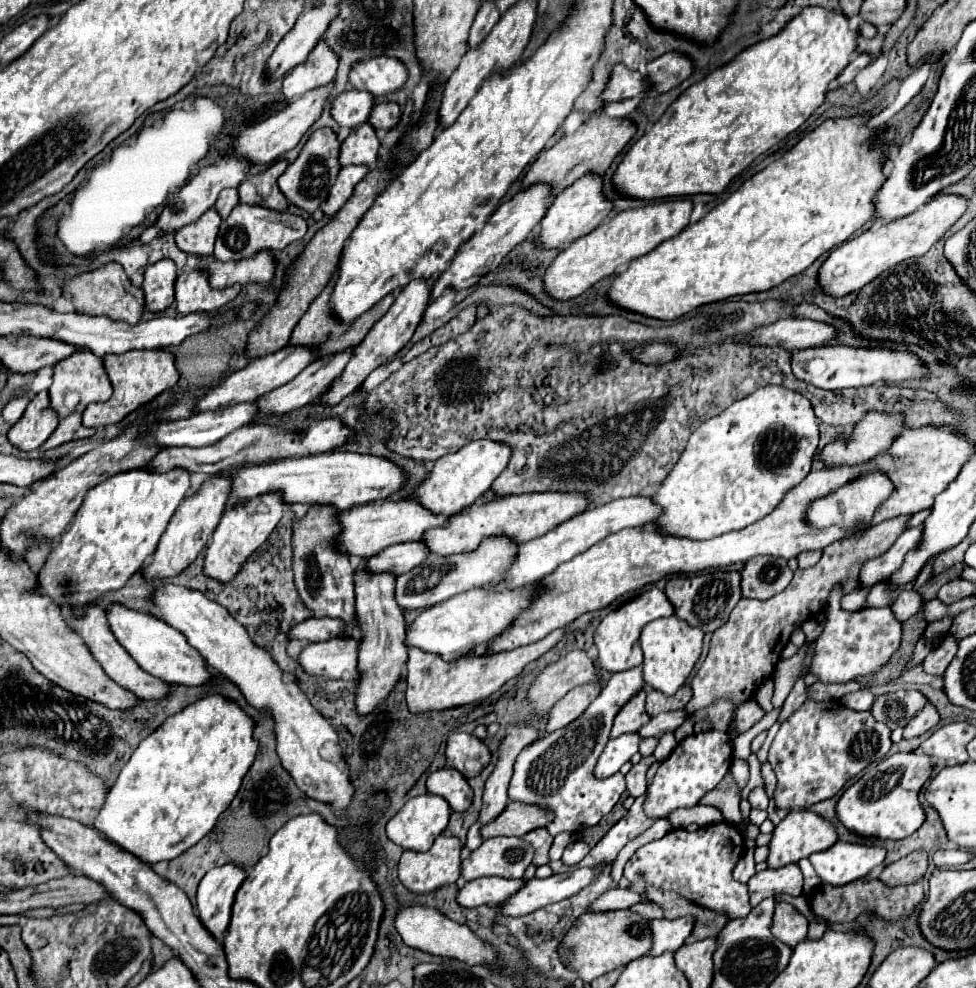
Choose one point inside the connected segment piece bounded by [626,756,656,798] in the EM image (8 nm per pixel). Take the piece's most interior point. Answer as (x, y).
(636, 779)

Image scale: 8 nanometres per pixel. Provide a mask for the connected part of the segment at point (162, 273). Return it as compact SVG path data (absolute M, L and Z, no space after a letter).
M160 260L146 268L142 290L146 296L146 308L150 312L164 312L174 302L176 264L172 260Z

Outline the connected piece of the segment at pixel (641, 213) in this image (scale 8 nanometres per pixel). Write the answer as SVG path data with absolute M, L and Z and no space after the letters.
M664 200L664 202L650 202L642 208L630 208L604 220L596 230L578 238L554 258L554 262L548 266L542 278L546 294L562 302L580 296L596 282L624 270L630 264L630 260L648 254L660 242L670 240L672 236L682 232L690 222L690 212L692 212L690 200Z

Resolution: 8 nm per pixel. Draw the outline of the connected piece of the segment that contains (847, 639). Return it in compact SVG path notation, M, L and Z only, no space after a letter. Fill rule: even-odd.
M834 586L834 592L830 594L826 608L826 612L834 614L828 614L828 624L820 634L820 638L816 640L816 654L812 664L812 674L820 676L820 680L826 684L850 682L856 676L876 672L896 652L902 636L902 624L894 618L890 608L864 608L858 612L846 612L840 608L840 598L842 590L840 586ZM838 654L854 654L854 656L838 656ZM874 654L882 654L882 658L874 658Z

